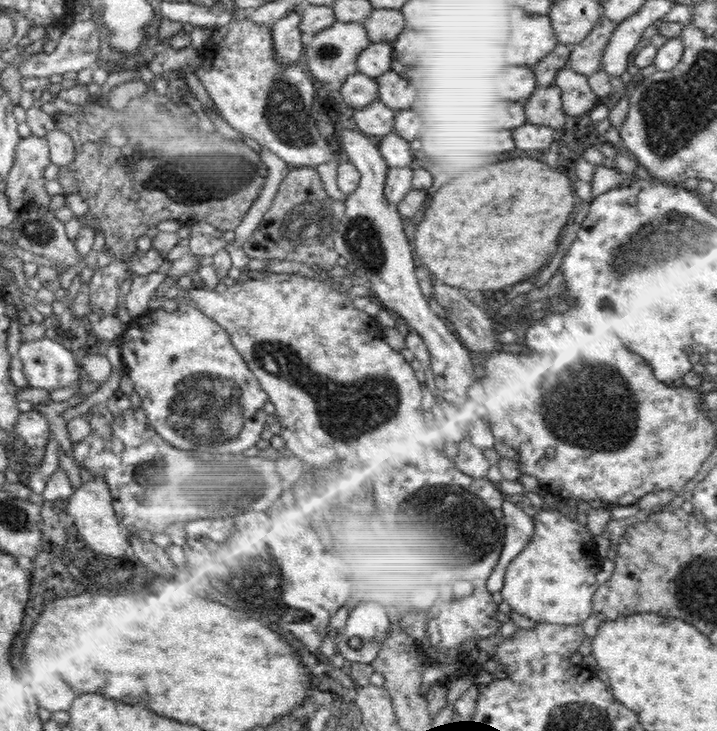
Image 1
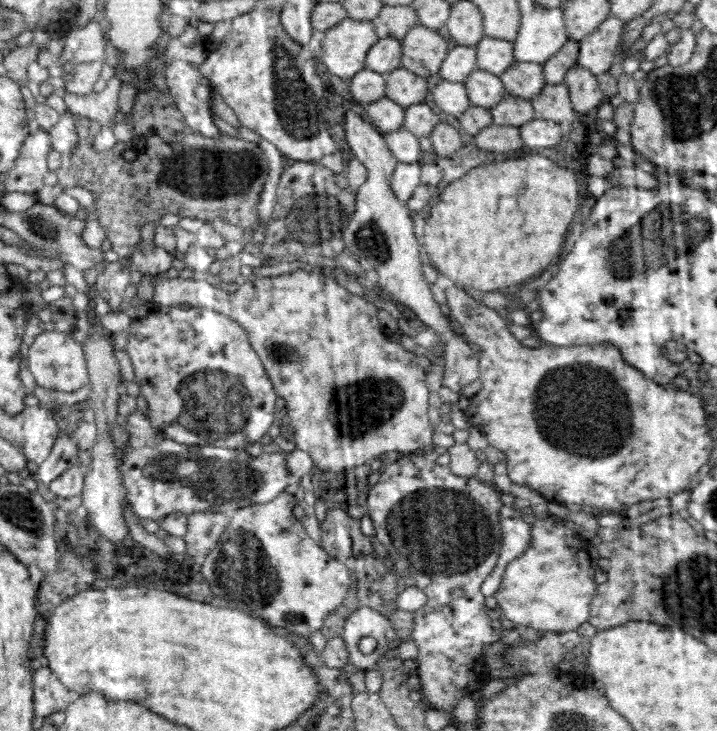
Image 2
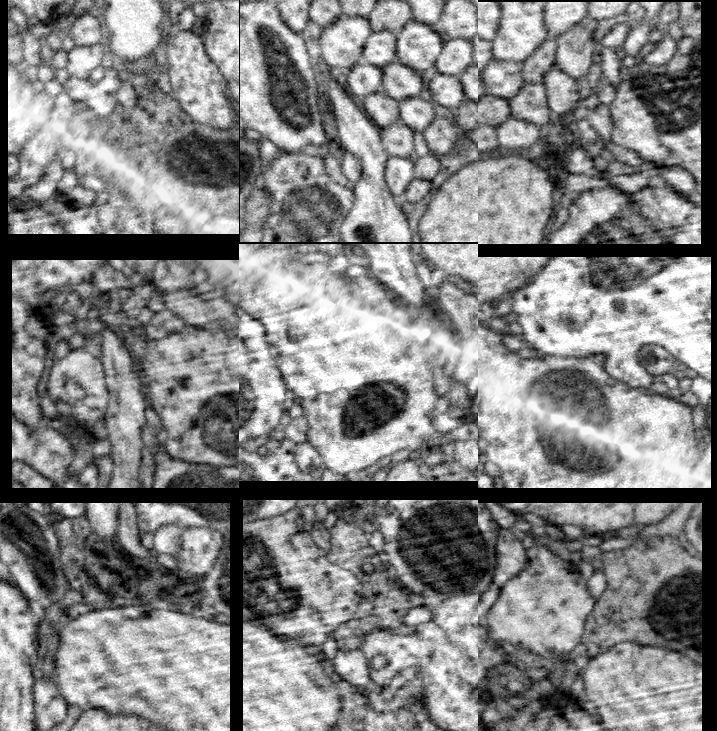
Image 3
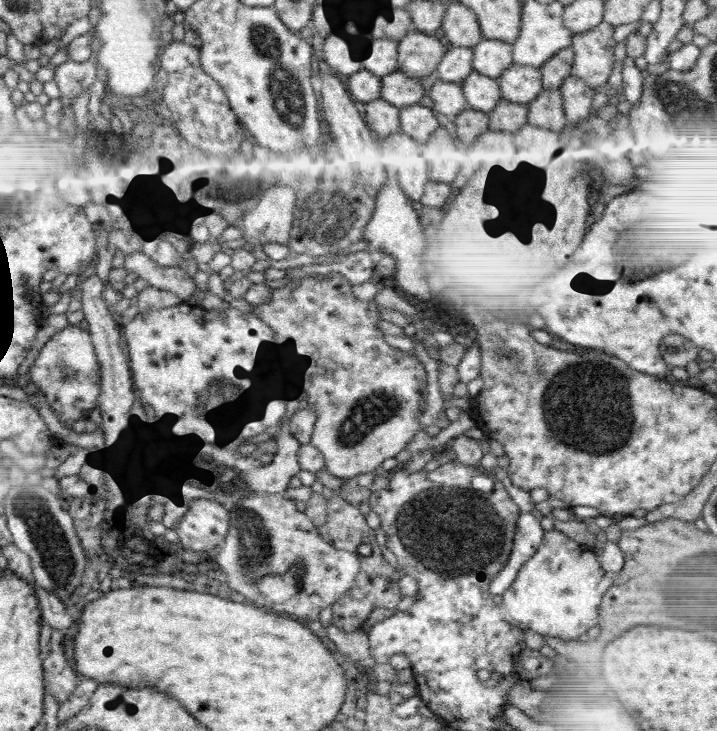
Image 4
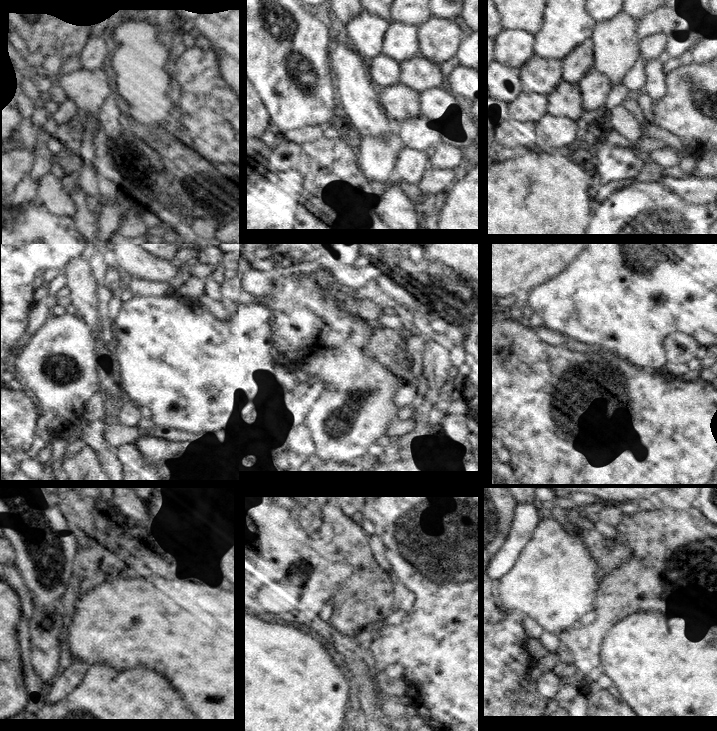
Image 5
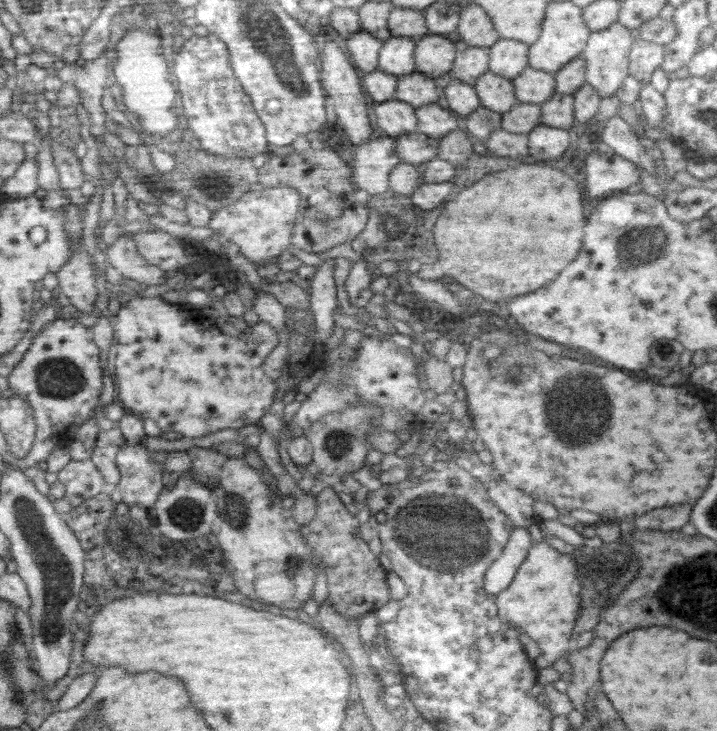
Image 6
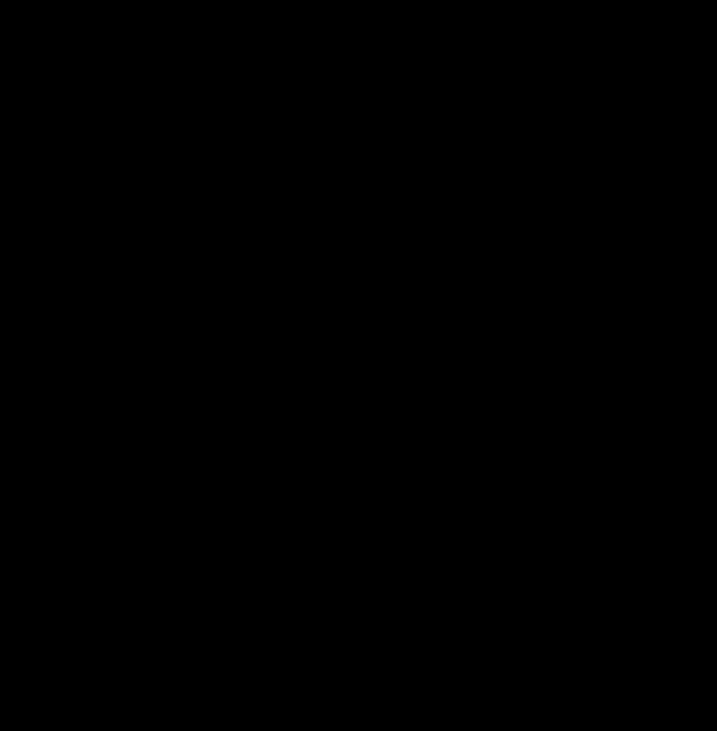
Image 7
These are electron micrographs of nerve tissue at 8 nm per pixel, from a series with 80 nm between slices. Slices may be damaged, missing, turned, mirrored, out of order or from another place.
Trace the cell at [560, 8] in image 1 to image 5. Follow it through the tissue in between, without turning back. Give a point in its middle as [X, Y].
[609, 1]

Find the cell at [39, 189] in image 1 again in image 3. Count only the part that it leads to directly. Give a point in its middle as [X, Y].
[39, 151]

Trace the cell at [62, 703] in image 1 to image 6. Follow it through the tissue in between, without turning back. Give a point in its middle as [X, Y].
[49, 559]

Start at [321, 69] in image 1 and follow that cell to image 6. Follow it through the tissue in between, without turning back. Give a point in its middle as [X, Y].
[364, 48]

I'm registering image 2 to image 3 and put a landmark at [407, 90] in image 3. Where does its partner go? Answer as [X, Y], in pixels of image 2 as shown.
[414, 96]

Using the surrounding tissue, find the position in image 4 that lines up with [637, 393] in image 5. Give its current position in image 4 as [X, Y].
[633, 396]

